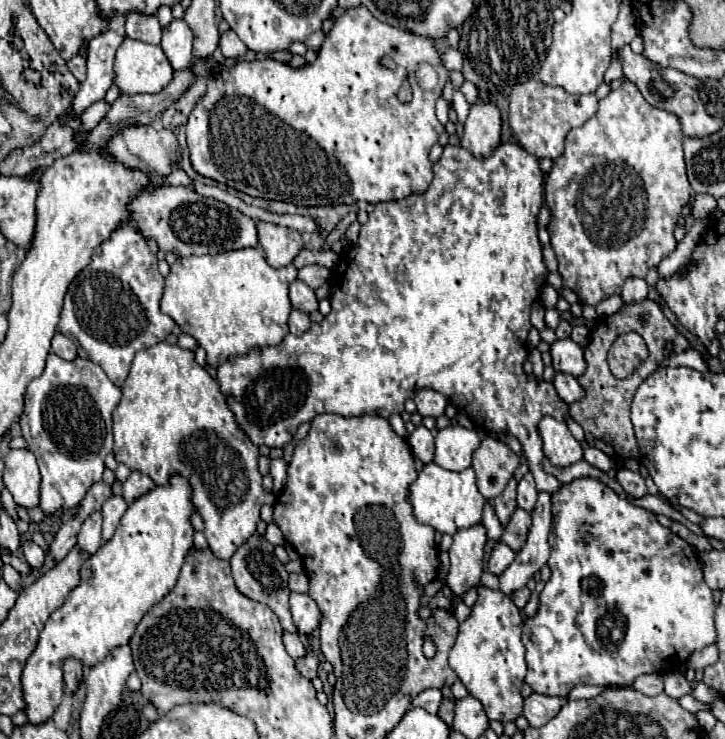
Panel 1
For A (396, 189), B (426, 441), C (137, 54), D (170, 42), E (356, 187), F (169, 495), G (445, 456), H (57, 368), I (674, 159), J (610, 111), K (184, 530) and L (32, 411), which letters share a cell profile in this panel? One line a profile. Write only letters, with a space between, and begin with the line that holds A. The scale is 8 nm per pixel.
A E
B
C
D
F K
G
H L
I J

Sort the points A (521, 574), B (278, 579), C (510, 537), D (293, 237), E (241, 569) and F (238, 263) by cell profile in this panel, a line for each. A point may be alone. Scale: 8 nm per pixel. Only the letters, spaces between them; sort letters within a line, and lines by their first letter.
A
B E
C
D
F

